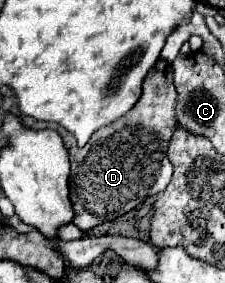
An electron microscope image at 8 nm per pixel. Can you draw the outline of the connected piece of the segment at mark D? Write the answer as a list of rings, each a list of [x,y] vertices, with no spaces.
[[[161,58],[161,60],[157,60],[155,68],[151,68],[151,72],[147,74],[139,102],[113,124],[93,132],[93,136],[89,138],[89,142],[83,148],[77,148],[75,138],[65,128],[55,126],[55,130],[63,138],[65,148],[71,154],[69,186],[71,186],[71,202],[75,208],[75,220],[73,220],[75,226],[79,226],[83,232],[87,232],[103,222],[123,216],[125,212],[137,208],[145,198],[155,196],[167,188],[171,174],[173,174],[173,166],[167,160],[167,144],[175,132],[175,114],[173,112],[175,112],[175,86],[171,80],[171,64]]]

